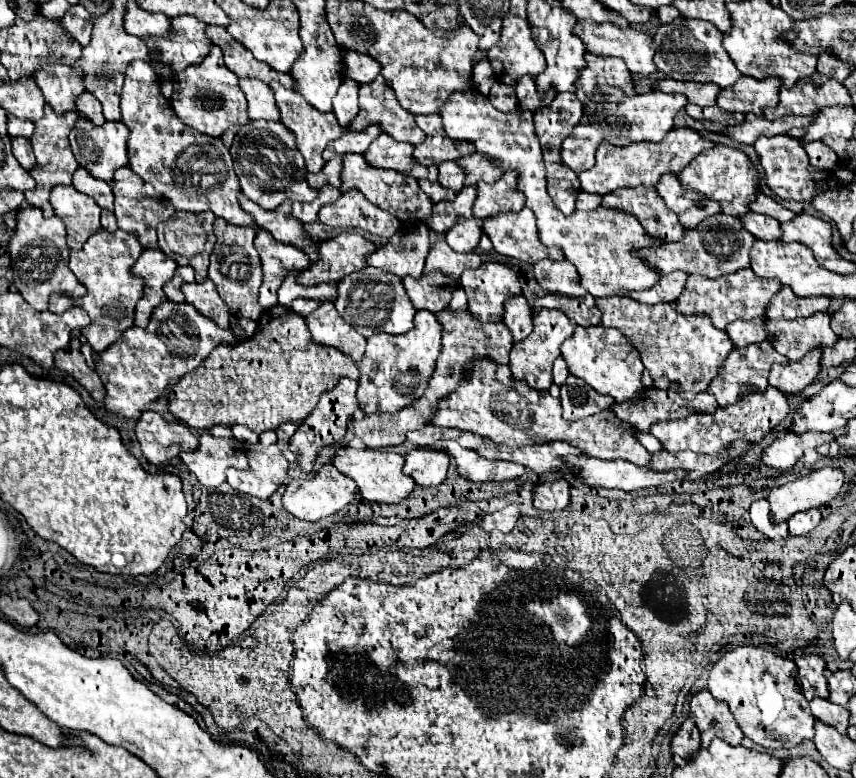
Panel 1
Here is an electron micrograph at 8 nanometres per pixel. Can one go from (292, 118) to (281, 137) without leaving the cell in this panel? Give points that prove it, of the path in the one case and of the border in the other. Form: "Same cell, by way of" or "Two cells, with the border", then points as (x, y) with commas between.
Two cells, with the border (281, 121), (285, 128), (288, 128), (295, 137), (295, 144), (305, 159), (305, 168), (308, 172)

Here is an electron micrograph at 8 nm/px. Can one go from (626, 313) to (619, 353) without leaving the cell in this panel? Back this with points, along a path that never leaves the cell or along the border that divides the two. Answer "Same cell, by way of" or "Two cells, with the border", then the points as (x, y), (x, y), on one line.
Two cells, with the border (601, 325), (621, 329), (621, 332), (630, 340), (630, 343), (633, 343), (633, 346), (639, 351), (645, 369)

